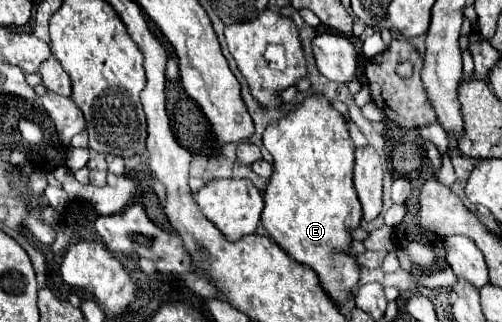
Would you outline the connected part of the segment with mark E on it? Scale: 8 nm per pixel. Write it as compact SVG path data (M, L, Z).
M312 93L294 111L286 113L284 119L278 119L276 123L268 125L262 135L262 143L274 157L274 173L264 193L266 205L262 211L262 223L266 231L270 231L274 241L292 259L312 267L318 273L322 287L336 303L344 301L358 287L358 265L356 259L346 257L342 249L350 249L350 229L356 229L362 221L362 207L352 183L354 143L348 131L348 117L338 113L324 95Z

